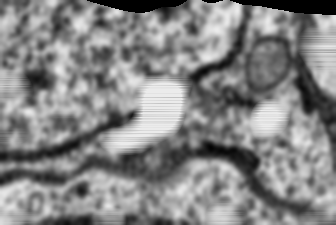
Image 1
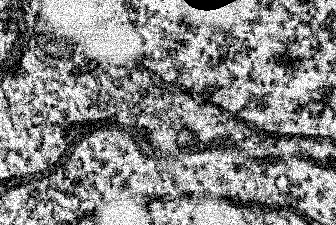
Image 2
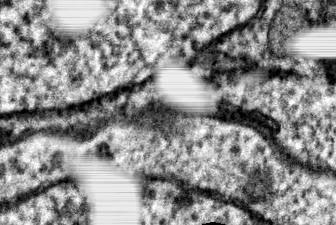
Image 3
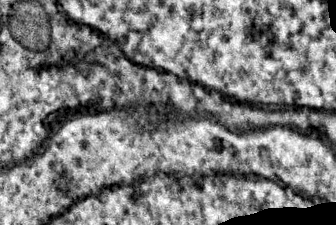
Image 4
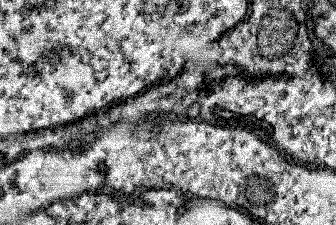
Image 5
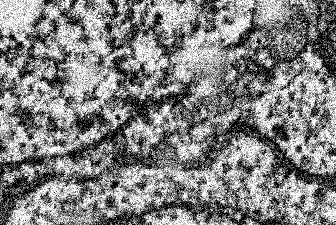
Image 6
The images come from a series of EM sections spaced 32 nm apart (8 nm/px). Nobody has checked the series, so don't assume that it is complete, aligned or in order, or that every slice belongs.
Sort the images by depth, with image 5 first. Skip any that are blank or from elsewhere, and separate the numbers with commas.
5, 3, 4, 1, 2, 6

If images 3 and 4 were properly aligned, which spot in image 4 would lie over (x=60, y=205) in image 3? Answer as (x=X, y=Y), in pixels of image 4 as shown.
(x=260, y=198)

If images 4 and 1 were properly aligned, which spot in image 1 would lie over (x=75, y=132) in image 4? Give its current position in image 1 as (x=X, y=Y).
(x=225, y=172)

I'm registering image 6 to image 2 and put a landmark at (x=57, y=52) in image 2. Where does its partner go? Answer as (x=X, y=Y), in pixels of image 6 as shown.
(x=286, y=53)

